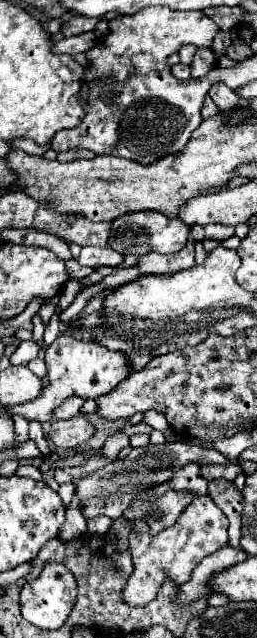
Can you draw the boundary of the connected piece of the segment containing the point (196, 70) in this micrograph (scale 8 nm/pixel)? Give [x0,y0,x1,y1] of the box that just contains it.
[191,49,216,77]

